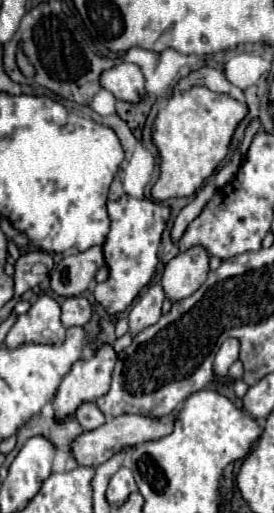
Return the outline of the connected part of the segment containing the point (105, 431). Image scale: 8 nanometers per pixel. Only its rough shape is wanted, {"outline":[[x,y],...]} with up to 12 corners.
{"outline":[[121,414],[71,442],[79,466],[163,438],[173,418]]}

